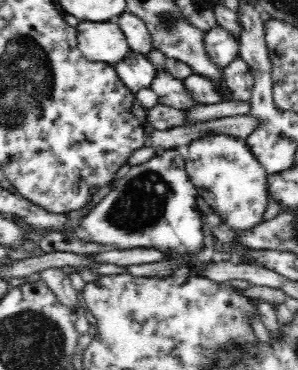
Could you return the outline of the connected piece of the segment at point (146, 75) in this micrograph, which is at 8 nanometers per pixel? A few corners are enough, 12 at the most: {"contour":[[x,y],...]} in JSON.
{"contour":[[133,51],[113,67],[135,97],[157,73],[151,59]]}

